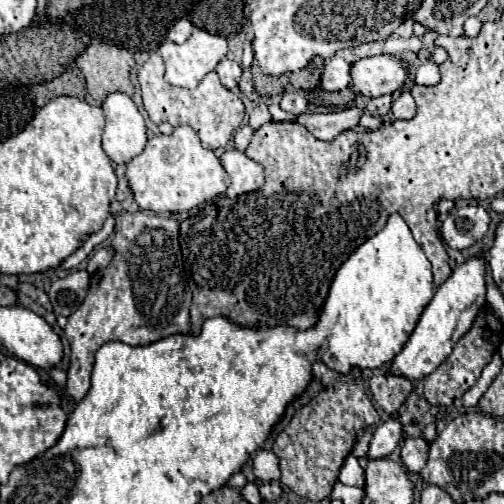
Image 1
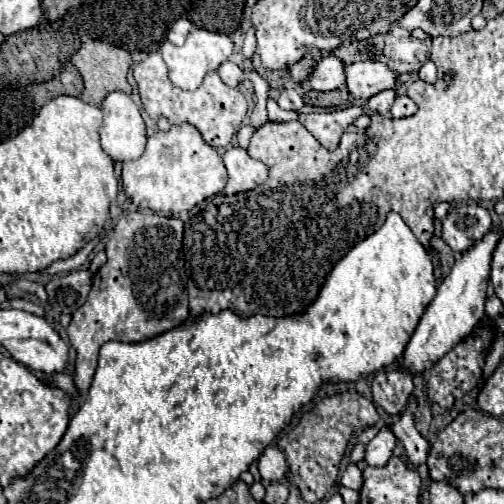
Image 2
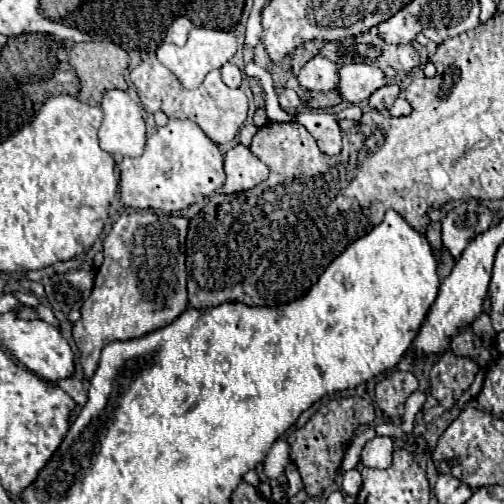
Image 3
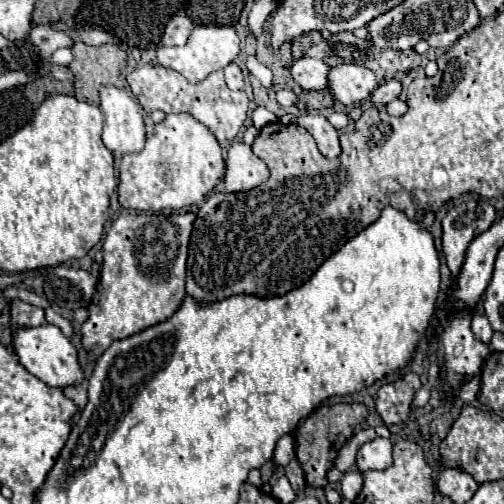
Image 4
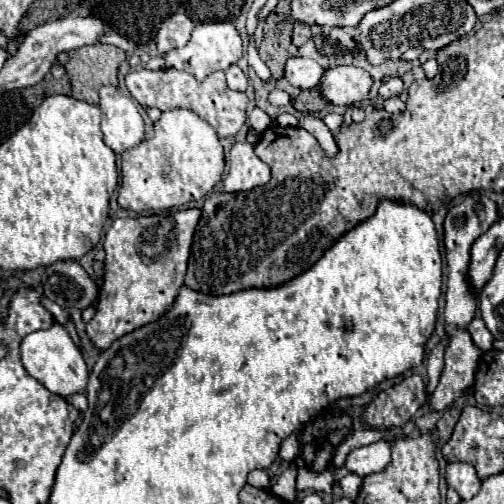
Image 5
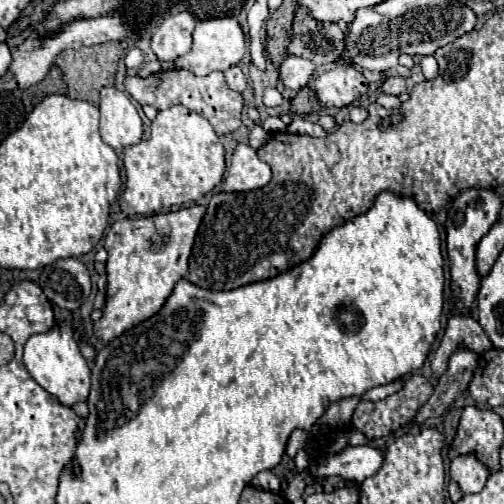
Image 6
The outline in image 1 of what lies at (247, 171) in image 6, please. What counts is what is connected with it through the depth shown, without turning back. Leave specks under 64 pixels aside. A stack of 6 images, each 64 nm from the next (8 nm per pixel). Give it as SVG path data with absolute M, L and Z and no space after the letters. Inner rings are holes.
M226 150L220 160L224 170L230 176L230 186L226 190L226 196L234 198L238 194L246 194L246 192L254 192L262 188L264 176L266 176L262 164L250 160L240 150Z

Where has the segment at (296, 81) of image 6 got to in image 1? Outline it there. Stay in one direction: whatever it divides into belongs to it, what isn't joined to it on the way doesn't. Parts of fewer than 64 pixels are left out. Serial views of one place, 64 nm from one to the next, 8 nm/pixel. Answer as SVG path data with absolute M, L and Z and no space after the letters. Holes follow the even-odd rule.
M334 54L330 60L324 62L318 88L332 92L332 90L344 90L348 88L348 84L350 84L350 64L342 56Z

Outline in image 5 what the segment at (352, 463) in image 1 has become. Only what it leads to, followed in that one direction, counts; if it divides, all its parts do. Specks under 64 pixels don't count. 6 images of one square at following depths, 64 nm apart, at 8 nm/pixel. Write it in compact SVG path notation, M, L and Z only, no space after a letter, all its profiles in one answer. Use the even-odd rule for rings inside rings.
M346 474L342 480L340 480L340 486L342 486L342 492L346 498L354 500L358 496L358 490L360 490L360 484L362 484L362 478L356 476L356 474Z

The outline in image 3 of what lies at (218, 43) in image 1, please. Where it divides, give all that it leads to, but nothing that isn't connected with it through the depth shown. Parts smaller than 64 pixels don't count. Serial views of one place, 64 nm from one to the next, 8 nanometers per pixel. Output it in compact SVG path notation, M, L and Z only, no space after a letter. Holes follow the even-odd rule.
M194 28L188 36L188 42L186 46L176 46L176 44L160 44L158 50L156 50L156 56L158 60L168 68L172 70L180 82L186 86L186 88L196 88L202 84L204 76L210 72L210 70L216 70L216 68L222 68L228 60L232 60L232 56L236 54L236 48L238 48L238 42L236 42L236 36L234 32L230 30L208 30L208 28Z

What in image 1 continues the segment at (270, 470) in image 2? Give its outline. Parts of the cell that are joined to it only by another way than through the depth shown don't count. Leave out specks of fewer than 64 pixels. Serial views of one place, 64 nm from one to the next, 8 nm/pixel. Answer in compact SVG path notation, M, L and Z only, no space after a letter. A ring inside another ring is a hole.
M260 450L254 458L254 474L262 482L280 480L280 458L272 450Z

